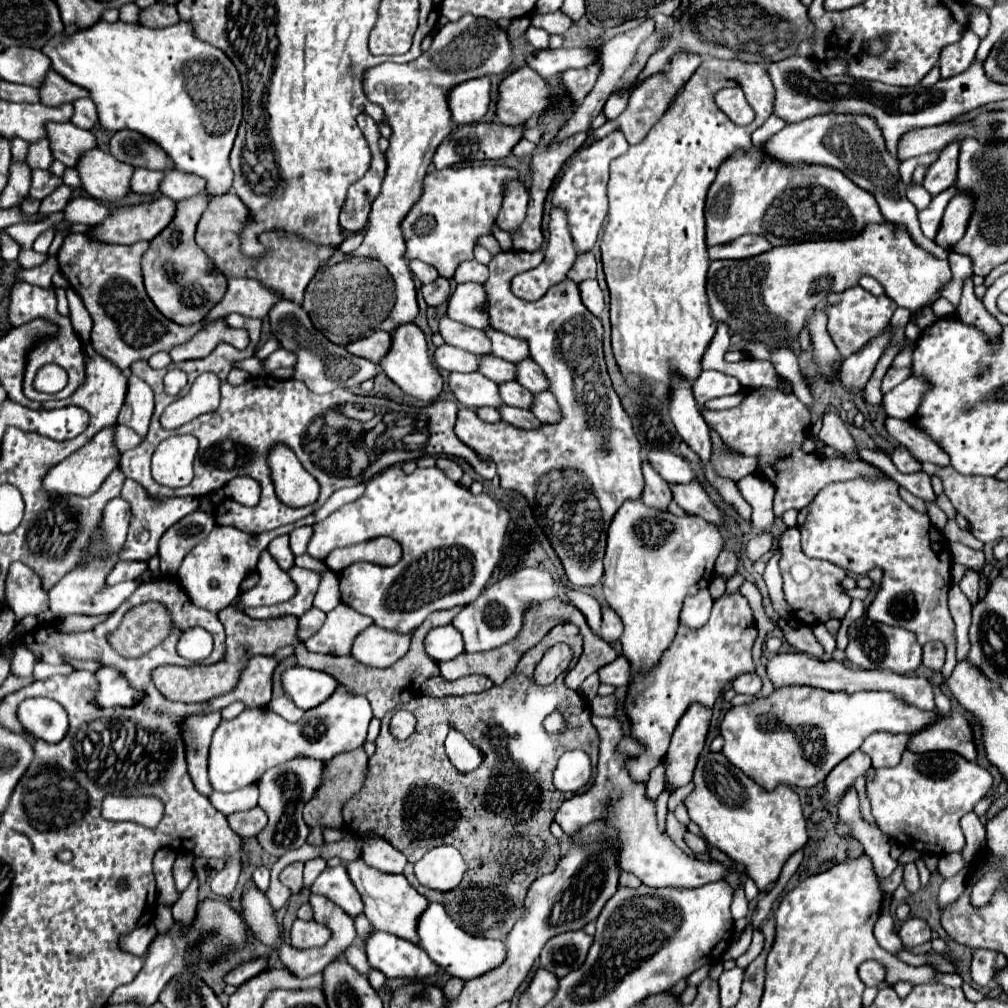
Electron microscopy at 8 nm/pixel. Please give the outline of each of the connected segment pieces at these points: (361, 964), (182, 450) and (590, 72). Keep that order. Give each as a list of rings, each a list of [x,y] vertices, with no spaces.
[[[348,946],[348,948],[344,950],[344,956],[346,956],[348,964],[352,964],[360,974],[368,976],[370,964],[368,964],[368,958],[364,956],[364,950],[362,950],[360,946]]]
[[[170,436],[162,440],[152,456],[154,480],[170,488],[188,486],[192,480],[192,462],[196,450],[198,440],[194,436]]]
[[[592,64],[588,68],[580,68],[580,70],[568,70],[562,74],[562,82],[564,88],[568,92],[568,96],[580,104],[586,94],[594,88],[596,84],[596,76],[598,76],[598,64]]]

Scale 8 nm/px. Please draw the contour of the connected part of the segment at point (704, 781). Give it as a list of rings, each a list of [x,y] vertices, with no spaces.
[[[706,754],[698,758],[694,770],[694,792],[684,800],[690,820],[702,830],[708,844],[722,850],[736,864],[742,864],[758,890],[776,882],[786,860],[808,842],[806,820],[802,816],[798,794],[780,784],[768,792],[730,764],[724,754]]]

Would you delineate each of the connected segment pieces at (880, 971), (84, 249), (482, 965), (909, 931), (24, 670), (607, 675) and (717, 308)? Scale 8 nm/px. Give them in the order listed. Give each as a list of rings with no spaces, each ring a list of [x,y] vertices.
[[[868,960],[858,968],[858,974],[866,986],[878,986],[886,978],[886,968],[876,960]]]
[[[80,232],[70,234],[58,252],[62,274],[72,288],[78,288],[78,294],[92,316],[92,346],[122,370],[136,360],[148,360],[156,352],[170,352],[204,328],[204,320],[192,326],[174,324],[164,318],[148,298],[140,266],[148,246],[148,242],[136,242],[132,246],[100,242],[86,236],[86,232]]]
[[[432,902],[426,912],[420,916],[418,924],[418,936],[420,936],[420,948],[450,976],[458,976],[462,980],[478,978],[484,972],[490,972],[498,968],[506,958],[506,944],[502,940],[488,940],[488,938],[474,938],[466,934],[462,928],[458,928],[446,914],[444,906],[438,902]]]
[[[908,918],[898,930],[904,946],[920,946],[930,940],[930,926],[924,918]]]
[[[18,644],[14,646],[10,672],[15,676],[24,678],[32,675],[35,666],[35,656],[30,650],[22,648]]]
[[[618,656],[614,662],[598,670],[600,682],[602,684],[612,684],[612,686],[626,686],[630,682],[632,666],[624,656]]]
[[[882,222],[882,224],[868,224],[858,236],[846,240],[800,242],[800,244],[772,248],[770,252],[746,260],[716,260],[710,264],[706,290],[708,290],[712,318],[716,322],[722,320],[742,336],[762,340],[766,346],[780,346],[780,344],[794,342],[798,338],[800,330],[806,324],[806,314],[814,310],[824,300],[824,296],[828,296],[830,292],[844,292],[856,286],[862,276],[876,278],[884,286],[886,294],[898,306],[910,308],[914,312],[924,304],[928,304],[928,300],[936,300],[936,292],[940,290],[940,284],[946,284],[952,272],[948,260],[940,260],[934,254],[920,248],[910,238],[906,226],[894,222]]]

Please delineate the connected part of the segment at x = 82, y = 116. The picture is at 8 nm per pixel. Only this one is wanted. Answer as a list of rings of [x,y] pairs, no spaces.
[[[88,98],[88,100],[76,100],[74,104],[74,116],[72,116],[72,124],[84,128],[84,130],[92,130],[98,122],[98,112],[96,112],[96,104]]]

